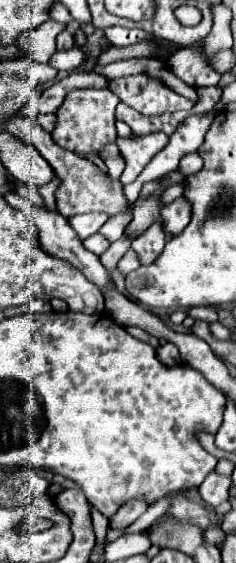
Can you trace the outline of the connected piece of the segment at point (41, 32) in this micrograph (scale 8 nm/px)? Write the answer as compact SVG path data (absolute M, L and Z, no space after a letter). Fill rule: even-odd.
M48 20L38 28L22 32L16 40L20 52L34 62L48 62L50 56L56 52L56 36L66 28L66 24Z

